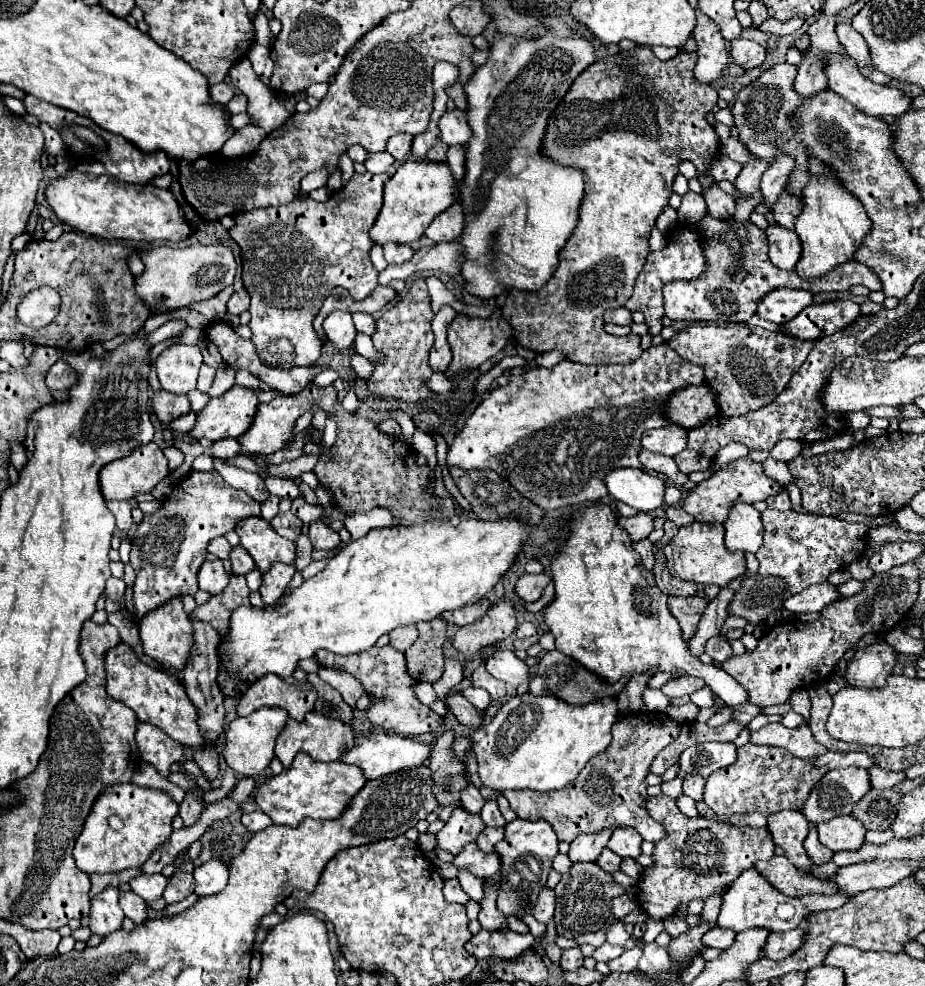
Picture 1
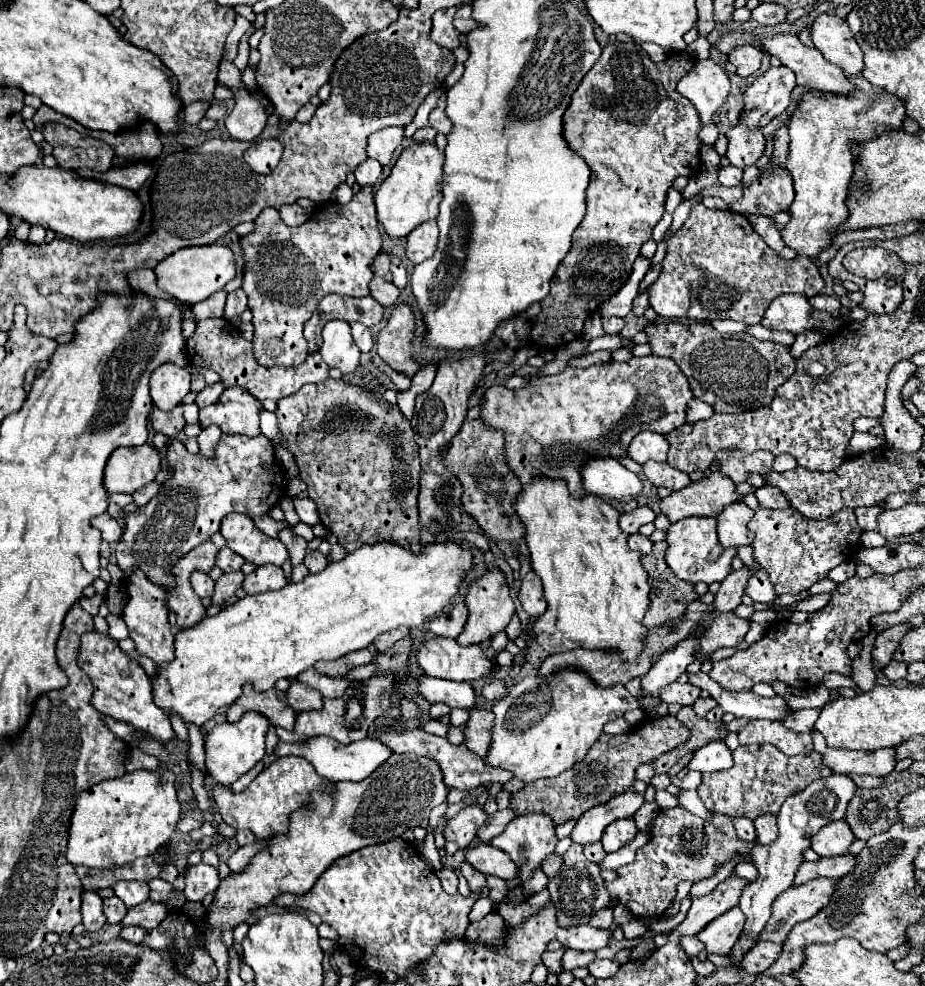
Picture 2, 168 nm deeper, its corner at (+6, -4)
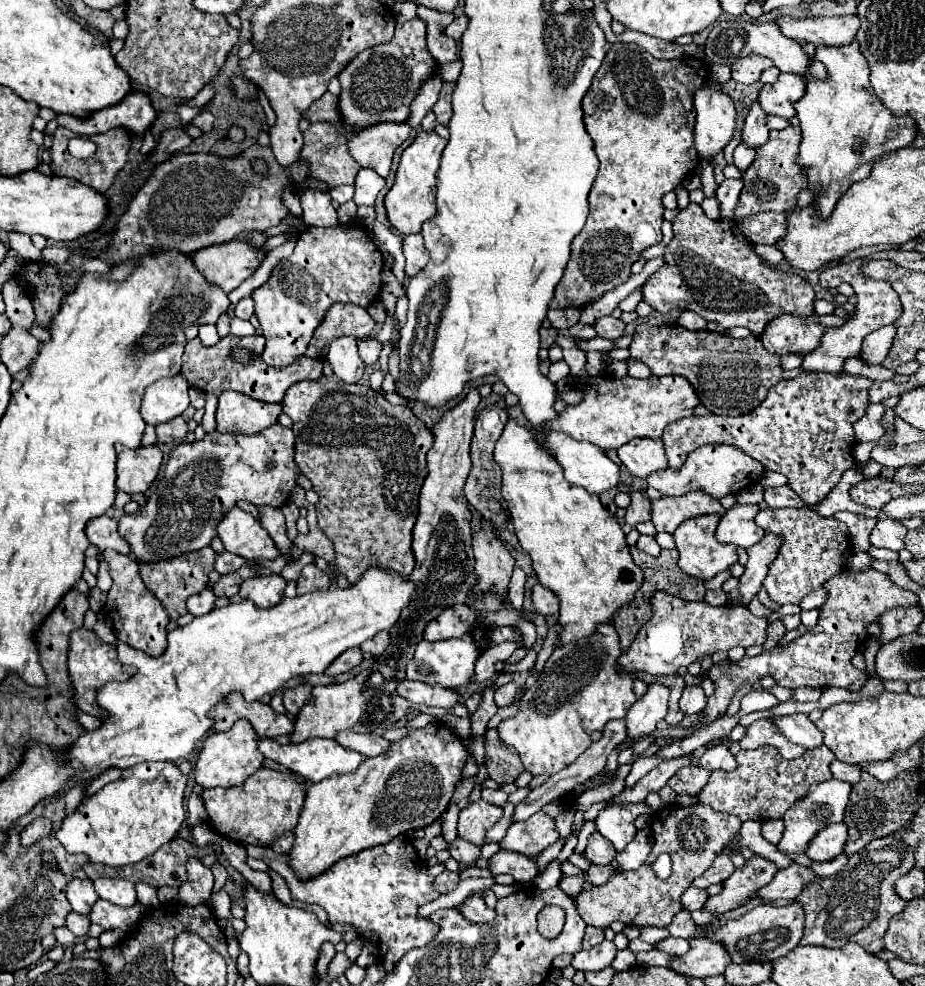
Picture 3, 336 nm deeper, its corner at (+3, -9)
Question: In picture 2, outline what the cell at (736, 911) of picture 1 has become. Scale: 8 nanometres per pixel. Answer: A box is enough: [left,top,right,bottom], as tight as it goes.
[697,906,745,956]

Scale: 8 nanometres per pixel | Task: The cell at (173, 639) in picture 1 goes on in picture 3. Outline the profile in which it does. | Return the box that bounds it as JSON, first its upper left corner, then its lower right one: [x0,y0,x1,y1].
[102,551,170,657]

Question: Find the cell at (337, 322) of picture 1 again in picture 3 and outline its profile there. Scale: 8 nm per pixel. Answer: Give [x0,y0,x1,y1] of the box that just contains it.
[328,337,364,383]

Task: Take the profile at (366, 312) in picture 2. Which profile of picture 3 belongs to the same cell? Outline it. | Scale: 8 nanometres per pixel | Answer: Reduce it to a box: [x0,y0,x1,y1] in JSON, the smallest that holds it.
[306,303,376,359]

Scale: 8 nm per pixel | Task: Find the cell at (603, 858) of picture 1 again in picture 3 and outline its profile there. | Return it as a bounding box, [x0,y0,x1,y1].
[586,831,616,865]

